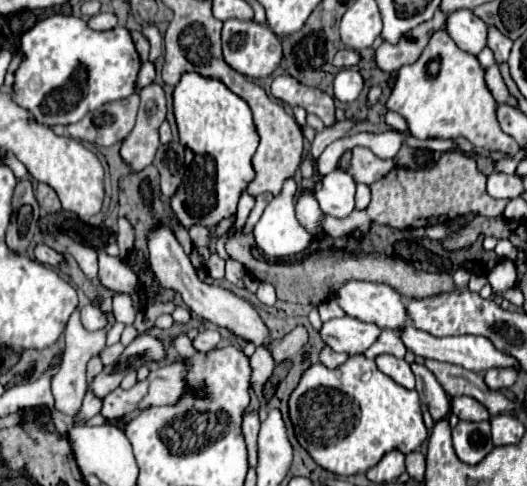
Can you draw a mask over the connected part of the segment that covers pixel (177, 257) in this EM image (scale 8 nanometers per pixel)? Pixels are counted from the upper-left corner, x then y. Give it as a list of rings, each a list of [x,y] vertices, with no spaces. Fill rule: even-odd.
[[[154,229],[150,233],[150,239],[148,239],[148,249],[150,249],[150,265],[152,265],[152,271],[156,273],[160,285],[178,291],[192,313],[214,323],[216,327],[228,329],[232,335],[236,335],[248,343],[254,343],[256,347],[270,345],[272,335],[270,335],[270,329],[266,327],[266,323],[262,321],[260,313],[248,301],[234,295],[230,289],[202,283],[196,277],[196,269],[190,263],[190,257],[184,253],[184,249],[180,247],[180,243],[176,241],[176,237],[172,235],[170,229]]]

